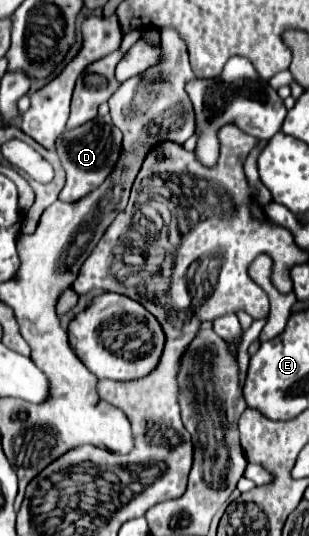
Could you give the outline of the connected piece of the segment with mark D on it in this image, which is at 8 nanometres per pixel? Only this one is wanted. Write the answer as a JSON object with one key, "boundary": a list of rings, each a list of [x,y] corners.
{"boundary":[[[109,114],[97,116],[95,120],[89,120],[71,132],[65,132],[57,140],[57,154],[67,172],[67,188],[61,190],[59,200],[77,202],[77,200],[85,198],[89,192],[93,192],[93,188],[101,186],[101,182],[105,182],[109,172],[113,172],[113,168],[121,156],[121,148],[123,148],[123,134],[113,124]]]}

